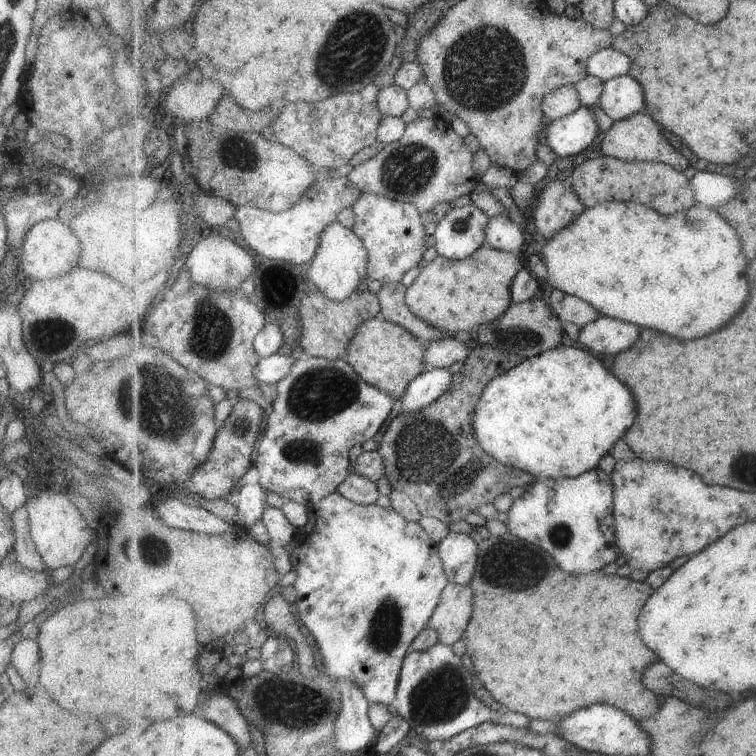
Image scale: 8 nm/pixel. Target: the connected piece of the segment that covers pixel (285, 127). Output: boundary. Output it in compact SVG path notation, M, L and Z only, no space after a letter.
M376 83L355 93L337 93L321 103L295 102L287 104L270 126L274 139L293 148L319 171L349 165L359 150L378 140L378 129L384 118L379 107L380 89Z

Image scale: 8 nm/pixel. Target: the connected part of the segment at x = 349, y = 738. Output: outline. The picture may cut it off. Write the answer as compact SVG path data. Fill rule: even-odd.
M341 680L337 686L342 693L342 712L336 722L334 748L343 753L359 753L364 747L373 745L379 734L369 717L371 702L353 682Z

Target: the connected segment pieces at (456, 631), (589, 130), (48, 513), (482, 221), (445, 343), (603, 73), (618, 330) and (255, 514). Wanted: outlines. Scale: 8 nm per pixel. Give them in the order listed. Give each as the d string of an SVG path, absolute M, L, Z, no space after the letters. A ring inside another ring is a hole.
M448 583L428 626L440 635L440 642L452 645L464 638L473 616L474 589L470 585Z
M583 105L573 114L547 123L543 142L557 157L571 156L591 148L601 130L594 108Z
M27 486L26 488L26 500L24 503L25 506L25 512L27 513L27 524L29 525L29 535L31 536L31 542L33 545L35 545L35 551L39 553L39 557L41 557L41 560L43 561L43 564L45 565L45 571L51 572L53 569L57 569L58 567L72 567L73 564L79 559L79 557L83 554L83 551L85 550L85 546L87 546L87 543L92 539L94 540L94 530L93 528L88 528L87 524L85 523L85 520L82 518L79 510L69 502L67 497L64 493L59 492L52 492L50 490L45 489L39 489L36 493L27 493Z
M477 206L455 207L437 223L434 248L447 259L467 259L486 242L489 224L490 218Z
M451 335L434 341L426 348L425 362L428 371L448 368L455 362L465 361L475 345L468 336Z
M604 48L595 52L587 60L587 72L603 81L629 75L629 72L631 72L631 56L617 50L617 48Z
M613 317L599 320L581 328L577 341L597 354L619 354L633 346L639 338L639 326Z
M259 483L245 485L236 494L234 502L237 507L236 526L250 528L264 516L267 505L267 492Z

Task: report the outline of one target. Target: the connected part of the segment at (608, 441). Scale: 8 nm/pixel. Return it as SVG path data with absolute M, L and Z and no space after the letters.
M568 343L561 344L559 347L547 350L539 355L527 357L523 363L497 376L490 384L487 384L486 390L482 393L475 411L473 422L474 432L475 437L478 438L479 445L482 446L482 450L501 465L527 472L537 480L553 480L563 477L576 478L585 472L595 469L601 463L603 456L609 454L609 450L615 446L615 442L631 428L631 424L635 422L635 416L637 416L637 412L635 412L635 400L633 400L633 394L629 392L629 388L621 380L617 380L605 368L603 362L597 356L593 356L591 352L587 352L583 348L570 346Z

